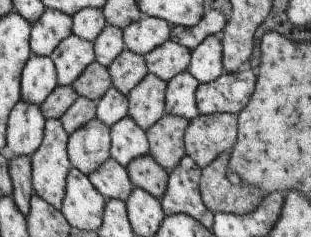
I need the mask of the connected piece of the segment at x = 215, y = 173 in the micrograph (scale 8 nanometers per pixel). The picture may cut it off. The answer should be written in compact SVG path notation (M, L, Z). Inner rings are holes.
M219 154L208 166L202 169L200 194L203 203L214 214L219 212L245 215L253 211L263 195L259 187L231 183L227 177L230 154Z

